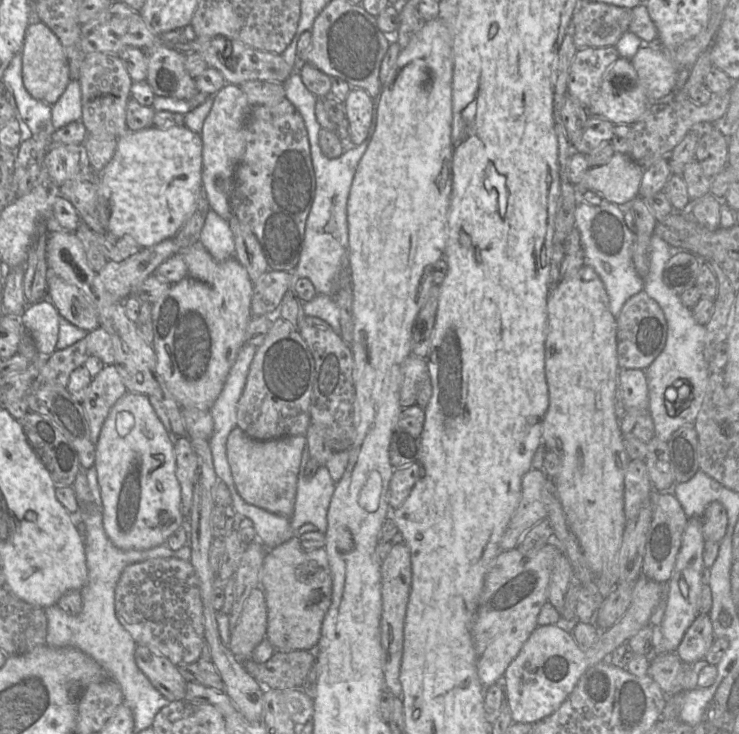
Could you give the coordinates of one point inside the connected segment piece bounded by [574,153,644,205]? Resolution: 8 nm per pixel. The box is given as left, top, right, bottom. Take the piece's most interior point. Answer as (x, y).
(619, 180)

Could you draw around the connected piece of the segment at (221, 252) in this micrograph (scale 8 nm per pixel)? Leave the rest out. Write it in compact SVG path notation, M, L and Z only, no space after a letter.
M211 209L205 218L199 240L217 261L235 257L234 236L229 223Z

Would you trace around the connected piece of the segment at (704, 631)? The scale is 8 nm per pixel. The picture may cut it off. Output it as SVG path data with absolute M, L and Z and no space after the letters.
M698 614L685 632L676 654L685 665L706 664L704 658L714 639L709 614Z

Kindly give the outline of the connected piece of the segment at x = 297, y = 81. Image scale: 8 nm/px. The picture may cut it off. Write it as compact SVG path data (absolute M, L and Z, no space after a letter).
M294 71L283 84L286 93L285 97L298 110L304 120L316 181L315 197L306 221L300 260L293 274L295 277L308 278L315 287L317 294L335 296L338 290L338 275L347 266L348 197L357 166L372 136L368 137L367 135L360 145L346 145L344 153L338 158L327 158L322 153L319 145L321 126L315 116L317 97L305 87L298 71Z

